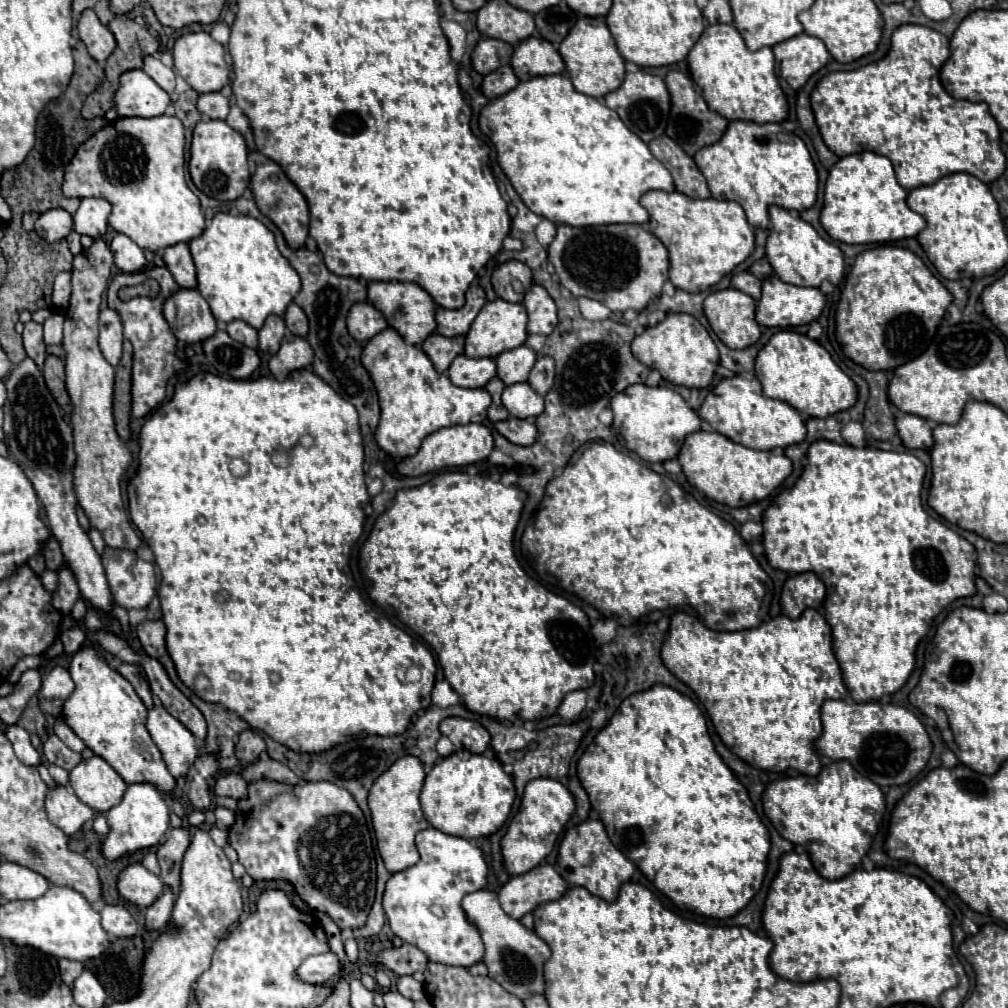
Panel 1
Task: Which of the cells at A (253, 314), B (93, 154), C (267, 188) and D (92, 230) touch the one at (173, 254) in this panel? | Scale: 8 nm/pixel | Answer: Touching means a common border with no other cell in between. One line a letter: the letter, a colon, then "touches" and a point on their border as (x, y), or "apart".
A: touches (194, 264)
B: touches (174, 244)
C: apart
D: apart

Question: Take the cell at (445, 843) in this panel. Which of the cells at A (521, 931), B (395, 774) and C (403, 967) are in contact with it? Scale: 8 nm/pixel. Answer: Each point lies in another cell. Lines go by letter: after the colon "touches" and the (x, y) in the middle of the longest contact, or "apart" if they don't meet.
A: touches (472, 921)
B: touches (416, 848)
C: touches (419, 949)

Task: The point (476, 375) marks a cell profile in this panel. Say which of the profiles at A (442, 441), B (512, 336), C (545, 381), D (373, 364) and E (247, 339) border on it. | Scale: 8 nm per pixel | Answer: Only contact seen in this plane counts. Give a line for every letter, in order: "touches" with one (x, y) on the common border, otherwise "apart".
A: apart
B: touches (478, 357)
C: apart
D: touches (461, 386)
E: apart

